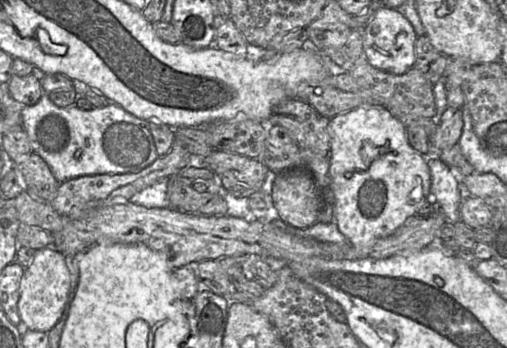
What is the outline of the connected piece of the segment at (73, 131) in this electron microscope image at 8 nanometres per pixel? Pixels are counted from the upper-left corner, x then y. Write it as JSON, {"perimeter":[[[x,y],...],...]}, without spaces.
{"perimeter":[[[43,94],[36,104],[23,106],[21,119],[31,150],[47,163],[60,184],[87,175],[138,173],[158,158],[148,122],[139,119],[118,105],[112,104],[91,110],[82,110],[75,104],[63,108],[55,105],[47,94]]]}

